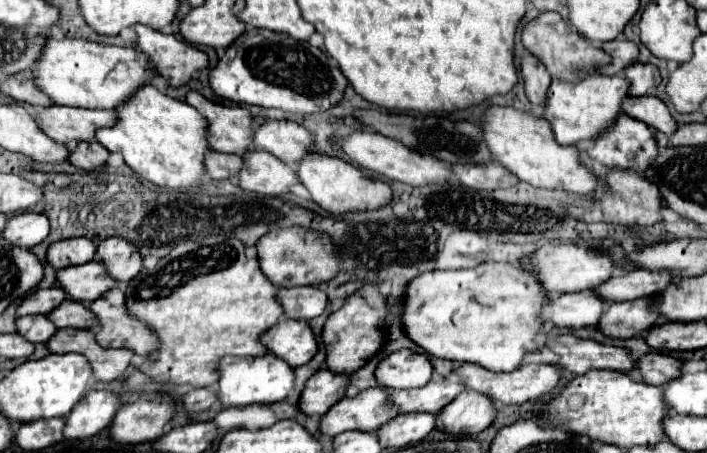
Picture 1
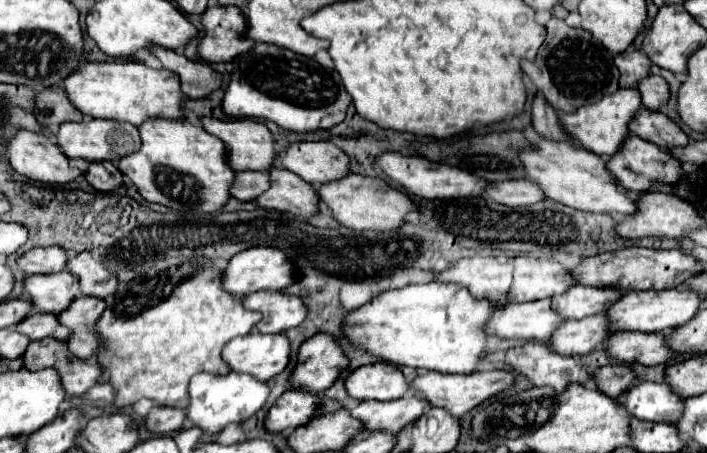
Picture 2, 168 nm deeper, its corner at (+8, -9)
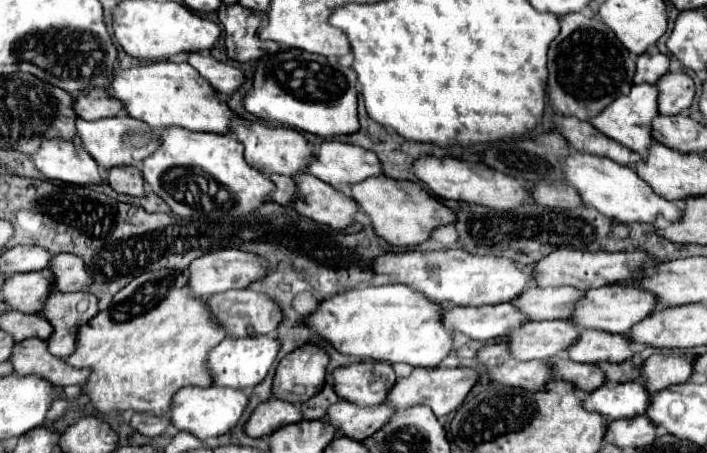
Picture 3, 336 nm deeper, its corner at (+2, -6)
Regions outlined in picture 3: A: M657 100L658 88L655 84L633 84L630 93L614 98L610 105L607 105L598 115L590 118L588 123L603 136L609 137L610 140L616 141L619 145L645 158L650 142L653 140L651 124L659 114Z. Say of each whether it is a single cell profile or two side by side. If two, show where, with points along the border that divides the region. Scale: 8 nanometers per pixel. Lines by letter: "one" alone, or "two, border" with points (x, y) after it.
A: one

